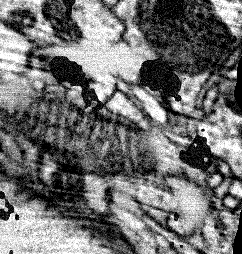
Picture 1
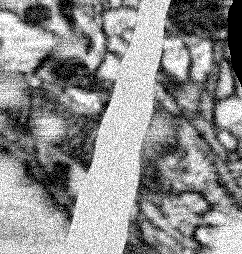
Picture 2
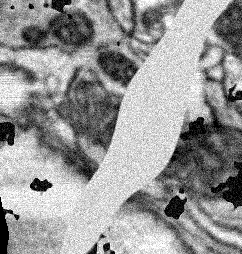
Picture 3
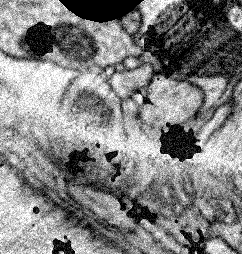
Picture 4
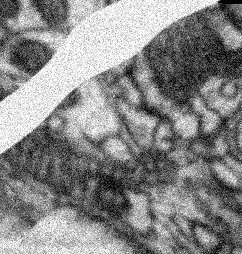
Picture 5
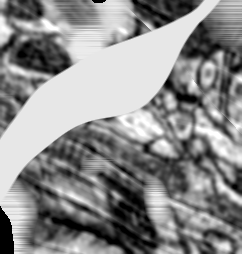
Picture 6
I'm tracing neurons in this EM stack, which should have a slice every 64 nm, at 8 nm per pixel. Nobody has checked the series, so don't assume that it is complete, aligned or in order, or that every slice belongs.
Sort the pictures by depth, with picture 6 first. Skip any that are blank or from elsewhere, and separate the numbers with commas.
6, 5, 1, 2, 4, 3

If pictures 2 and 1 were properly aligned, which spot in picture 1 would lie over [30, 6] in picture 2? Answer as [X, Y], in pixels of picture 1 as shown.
[20, 12]

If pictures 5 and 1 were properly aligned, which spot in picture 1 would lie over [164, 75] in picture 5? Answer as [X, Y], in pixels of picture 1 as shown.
[151, 33]

